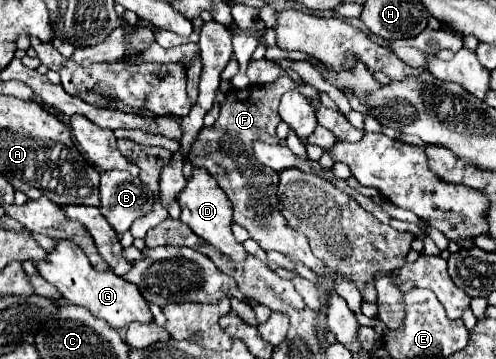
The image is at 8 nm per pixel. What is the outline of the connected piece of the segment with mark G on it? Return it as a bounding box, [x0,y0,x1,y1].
[33,239,153,329]

